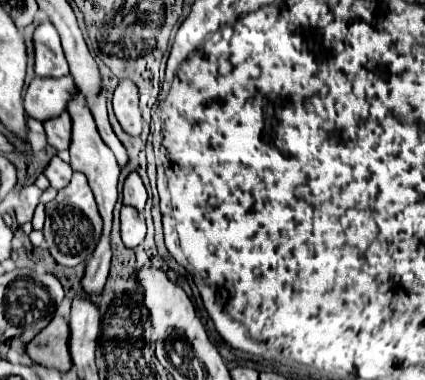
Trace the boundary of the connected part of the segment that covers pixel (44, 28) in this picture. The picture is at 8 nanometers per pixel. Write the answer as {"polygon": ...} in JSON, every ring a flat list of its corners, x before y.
{"polygon":[[43,19,33,33,35,45,35,73,39,77,63,77,69,73,61,37,49,19]]}

